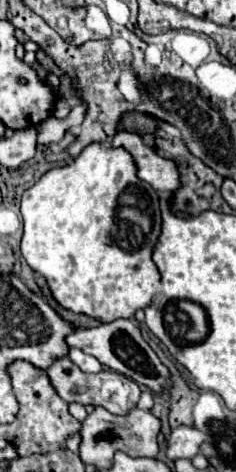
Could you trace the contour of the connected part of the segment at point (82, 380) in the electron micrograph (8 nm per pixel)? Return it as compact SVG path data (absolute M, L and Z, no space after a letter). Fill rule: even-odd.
M66 356L54 360L48 368L46 368L46 376L52 382L52 386L56 388L58 396L62 400L70 402L78 402L78 404L92 404L92 406L104 406L108 412L124 416L128 414L128 410L132 410L140 398L140 388L134 380L126 378L124 374L114 374L108 370L102 370L98 374L84 374L74 362L70 362Z

